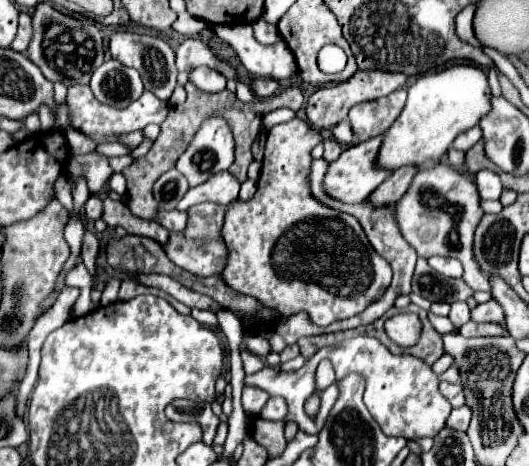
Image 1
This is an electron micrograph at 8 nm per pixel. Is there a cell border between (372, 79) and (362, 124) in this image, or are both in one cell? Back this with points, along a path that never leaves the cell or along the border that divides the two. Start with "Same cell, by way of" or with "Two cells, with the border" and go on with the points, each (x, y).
Two cells, with the border (349, 118), (353, 106), (384, 98), (391, 92), (407, 86)

